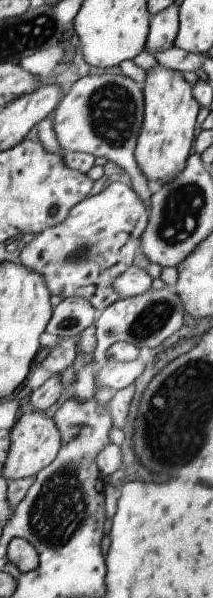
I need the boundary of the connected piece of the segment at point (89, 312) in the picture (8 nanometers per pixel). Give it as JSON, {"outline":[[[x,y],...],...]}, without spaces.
{"outline":[[[69,297],[60,301],[48,320],[45,332],[56,337],[73,338],[84,331],[98,312],[87,302],[87,299]]]}

